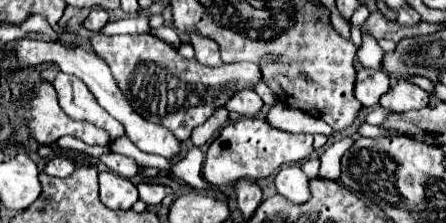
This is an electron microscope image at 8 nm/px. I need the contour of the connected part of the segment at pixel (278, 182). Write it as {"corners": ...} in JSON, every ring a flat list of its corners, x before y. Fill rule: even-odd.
{"corners":[[299,165,283,167,275,177,275,187,279,195,283,195,295,205,301,205,309,199,309,179]]}

